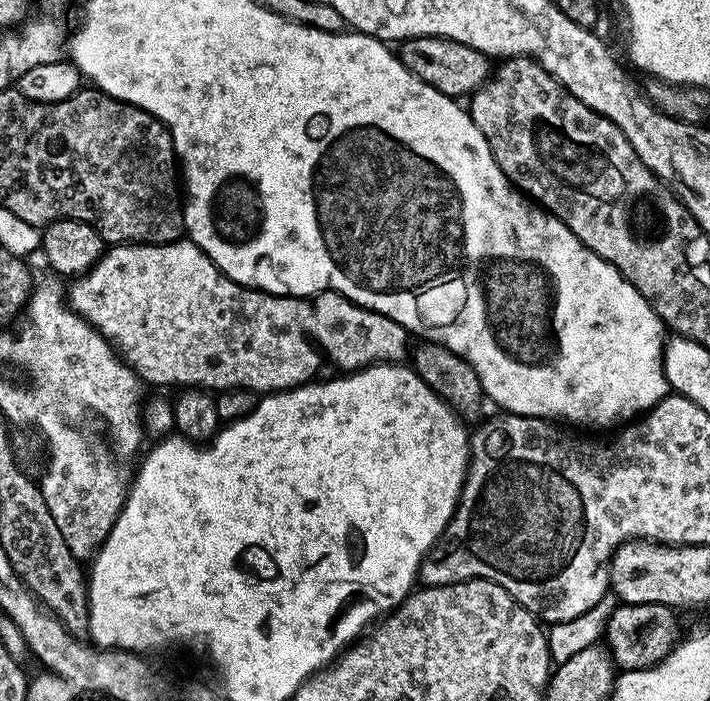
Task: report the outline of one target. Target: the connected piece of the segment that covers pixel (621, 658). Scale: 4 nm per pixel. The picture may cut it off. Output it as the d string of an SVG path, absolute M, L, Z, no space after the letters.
M626 604L613 607L606 627L606 647L612 654L617 669L637 672L643 668L655 668L676 649L681 639L677 613L667 604Z

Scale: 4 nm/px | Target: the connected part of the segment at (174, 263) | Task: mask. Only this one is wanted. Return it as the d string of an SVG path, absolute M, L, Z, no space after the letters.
M181 238L169 244L111 245L90 271L73 279L67 285L66 299L70 307L83 320L89 320L103 336L112 341L116 351L128 361L129 366L139 374L140 379L148 386L152 386L152 384L180 384L179 386L184 388L203 388L205 390L248 389L259 394L287 392L289 388L298 388L302 384L309 383L315 377L312 375L319 370L323 360L337 364L340 370L359 370L367 368L370 364L403 361L410 352L410 343L408 344L410 333L389 316L383 316L372 312L369 308L353 304L346 297L339 296L337 292L331 290L321 292L311 298L287 294L276 296L273 292L262 292L259 288L239 284L231 280L229 276L225 276L220 267L197 244L193 244L187 238Z

